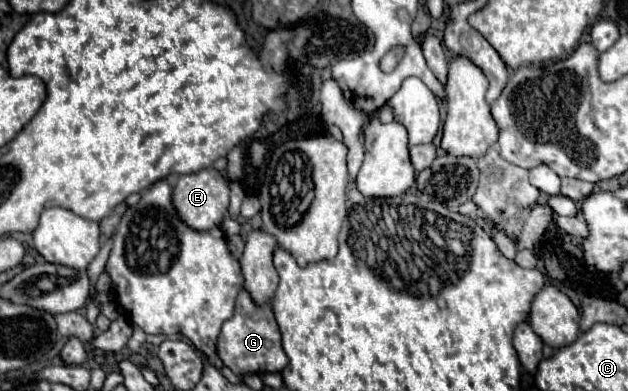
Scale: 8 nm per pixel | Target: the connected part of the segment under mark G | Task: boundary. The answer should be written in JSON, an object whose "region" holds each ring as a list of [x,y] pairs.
{"region":[[[241,291],[235,305],[235,315],[223,323],[223,329],[217,339],[217,355],[223,365],[233,373],[249,375],[249,373],[281,373],[287,365],[287,355],[281,347],[281,333],[277,321],[273,317],[271,305],[255,305],[247,291]]]}

